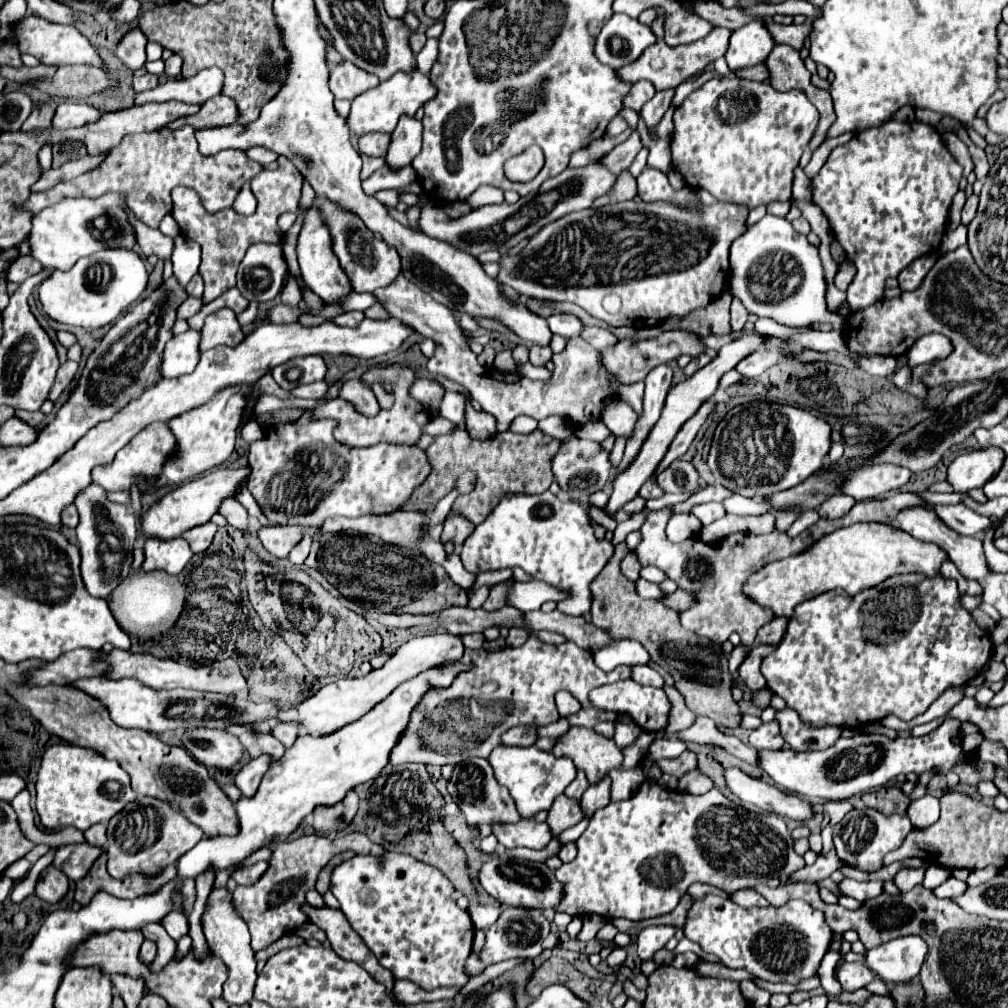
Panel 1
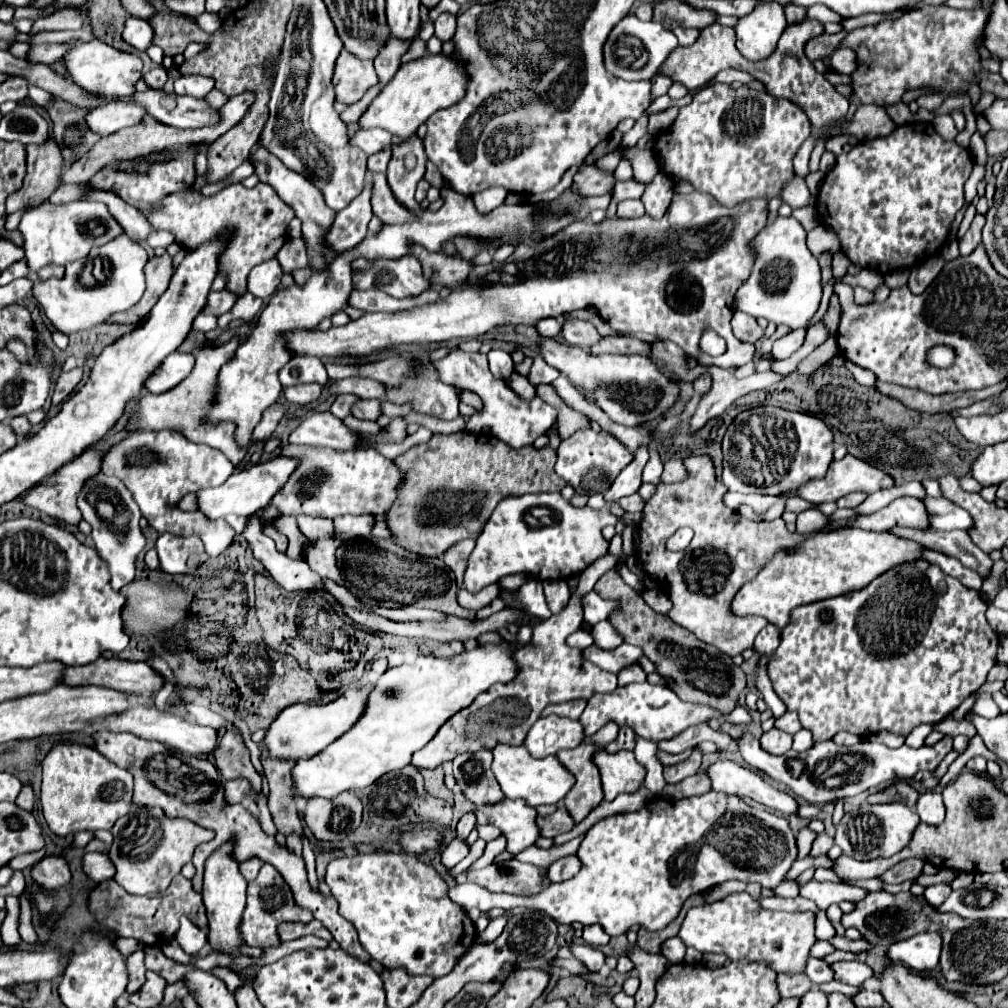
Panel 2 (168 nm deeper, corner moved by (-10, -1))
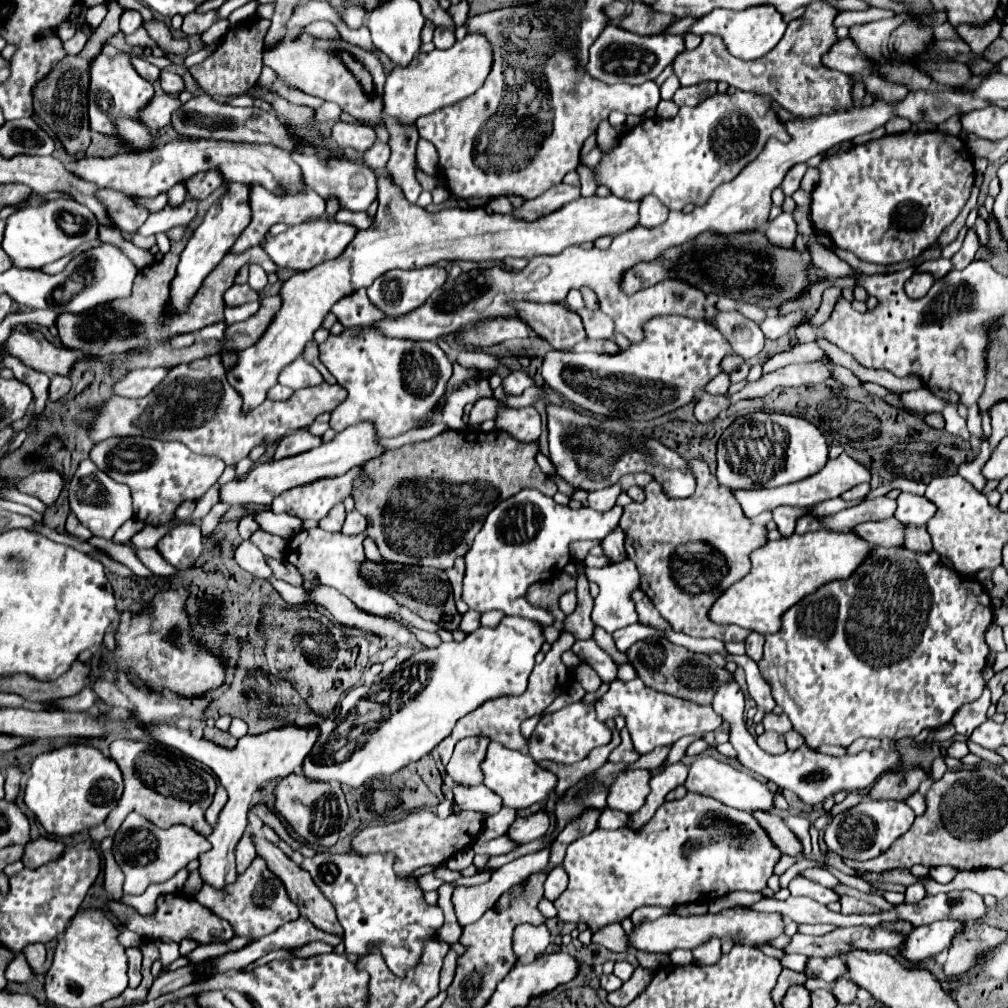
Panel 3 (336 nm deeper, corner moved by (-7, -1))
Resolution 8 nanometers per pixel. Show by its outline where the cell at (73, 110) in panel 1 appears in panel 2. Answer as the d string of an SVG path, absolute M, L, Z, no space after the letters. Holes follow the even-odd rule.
M110 103L92 109L86 115L88 127L100 135L112 135L124 127L134 127L146 117L144 107L138 103Z

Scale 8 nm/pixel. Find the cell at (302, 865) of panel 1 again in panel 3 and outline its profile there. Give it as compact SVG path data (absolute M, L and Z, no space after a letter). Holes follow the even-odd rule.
M253 861L251 867L245 873L241 873L237 881L229 885L227 891L225 889L215 891L213 887L203 885L203 889L195 895L195 899L199 903L205 903L205 907L209 907L213 913L223 917L225 921L229 921L237 937L259 939L279 929L283 923L299 917L299 909L287 899L285 887L277 885L277 877L269 869L263 867L263 861Z

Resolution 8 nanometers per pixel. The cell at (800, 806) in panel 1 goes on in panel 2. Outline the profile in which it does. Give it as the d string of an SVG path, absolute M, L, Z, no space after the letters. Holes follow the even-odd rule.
M716 761L706 769L710 777L712 789L728 795L750 797L756 803L762 803L768 809L774 809L782 815L796 813L796 801L792 795L774 789L764 779L760 779L754 771L736 765L734 761Z

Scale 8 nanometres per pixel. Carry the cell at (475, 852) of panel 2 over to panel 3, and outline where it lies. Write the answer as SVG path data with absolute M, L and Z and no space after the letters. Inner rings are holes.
M503 807L503 811L499 815L493 815L491 819L485 821L485 827L481 829L479 833L479 841L491 841L499 835L505 835L505 831L509 829L509 825L513 823L515 819L515 809L509 809L509 807Z

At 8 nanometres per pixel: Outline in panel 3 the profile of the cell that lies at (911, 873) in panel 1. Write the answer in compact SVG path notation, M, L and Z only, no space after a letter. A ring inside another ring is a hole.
M824 862L822 863L822 865L824 868L826 868L828 871L830 871L835 877L837 877L837 879L839 879L841 884L858 889L865 893L882 894L882 892L880 892L880 891L873 890L872 887L869 885L869 883L864 881L860 877L846 875L834 867L827 866Z

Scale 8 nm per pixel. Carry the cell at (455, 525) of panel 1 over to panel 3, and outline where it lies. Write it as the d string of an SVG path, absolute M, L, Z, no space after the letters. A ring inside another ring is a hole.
M457 557L455 565L451 569L447 569L447 577L453 585L453 595L455 599L461 597L461 579L463 579L463 573L465 573L465 565L463 565L463 557Z

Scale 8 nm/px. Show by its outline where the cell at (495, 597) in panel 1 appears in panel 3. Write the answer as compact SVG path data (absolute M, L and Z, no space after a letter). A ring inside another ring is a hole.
M467 611L467 613L463 615L461 625L459 625L459 629L461 629L463 633L473 633L473 631L479 629L479 627L481 627L481 615L479 615L477 611Z

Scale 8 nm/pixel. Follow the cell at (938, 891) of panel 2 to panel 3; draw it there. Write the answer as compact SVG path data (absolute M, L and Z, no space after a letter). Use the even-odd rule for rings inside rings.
M915 883L915 885L909 885L907 891L905 891L905 903L917 903L921 901L923 897L927 897L927 891L921 883Z

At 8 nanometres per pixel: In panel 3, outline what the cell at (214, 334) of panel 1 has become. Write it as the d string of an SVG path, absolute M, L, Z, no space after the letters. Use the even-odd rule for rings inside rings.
M211 355L195 363L173 367L167 379L143 399L111 397L91 427L91 439L97 443L109 437L151 435L153 439L181 441L195 453L215 455L223 459L225 465L233 465L247 457L261 441L277 441L293 429L309 427L317 415L333 411L347 397L347 391L341 385L321 383L295 391L287 401L267 399L255 407L255 411L243 415L243 411L239 411L239 393L229 385L223 367L221 357Z

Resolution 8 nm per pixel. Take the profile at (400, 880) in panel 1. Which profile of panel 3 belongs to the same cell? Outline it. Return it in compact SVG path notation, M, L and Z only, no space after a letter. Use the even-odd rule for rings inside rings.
M317 853L311 859L303 859L301 867L307 869L321 889L321 893L333 903L337 919L345 929L345 953L367 955L371 945L377 947L387 967L403 977L409 967L415 967L423 955L423 943L435 939L443 925L443 911L437 905L429 905L423 897L423 889L415 875L397 875L393 871L395 855L391 853Z

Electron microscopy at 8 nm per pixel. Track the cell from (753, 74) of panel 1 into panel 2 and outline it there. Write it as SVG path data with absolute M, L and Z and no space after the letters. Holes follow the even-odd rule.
M726 69L726 71L720 71L716 77L714 77L714 81L710 81L710 83L732 83L732 81L740 81L740 83L750 83L750 81L754 81L748 73L744 73L744 71L740 71L740 69Z

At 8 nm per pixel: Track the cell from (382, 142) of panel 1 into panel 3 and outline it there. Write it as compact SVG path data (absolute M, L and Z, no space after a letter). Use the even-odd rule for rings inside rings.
M335 123L333 131L331 131L331 139L339 145L339 147L351 147L357 153L365 153L367 149L373 147L373 143L377 141L377 135L371 127L367 125L351 125L351 123Z

